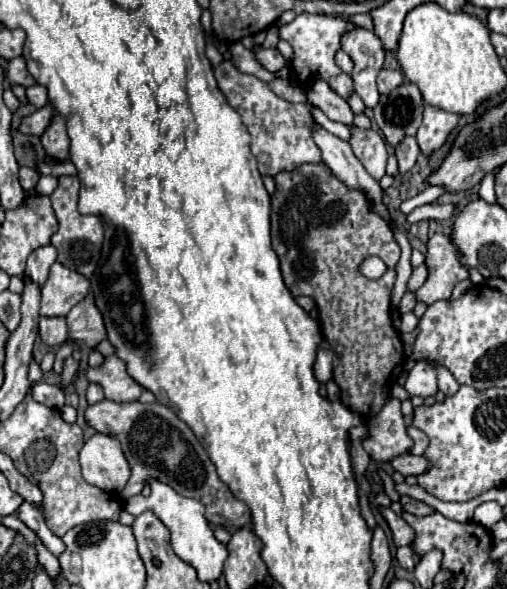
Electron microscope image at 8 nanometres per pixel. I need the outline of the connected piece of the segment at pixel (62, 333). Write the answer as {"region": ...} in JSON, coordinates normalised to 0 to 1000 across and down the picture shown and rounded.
{"region":[[[112,537],[112,540],[81,540],[77,543],[77,570],[97,587],[124,584],[132,577],[128,540],[120,540],[120,537]]]}

